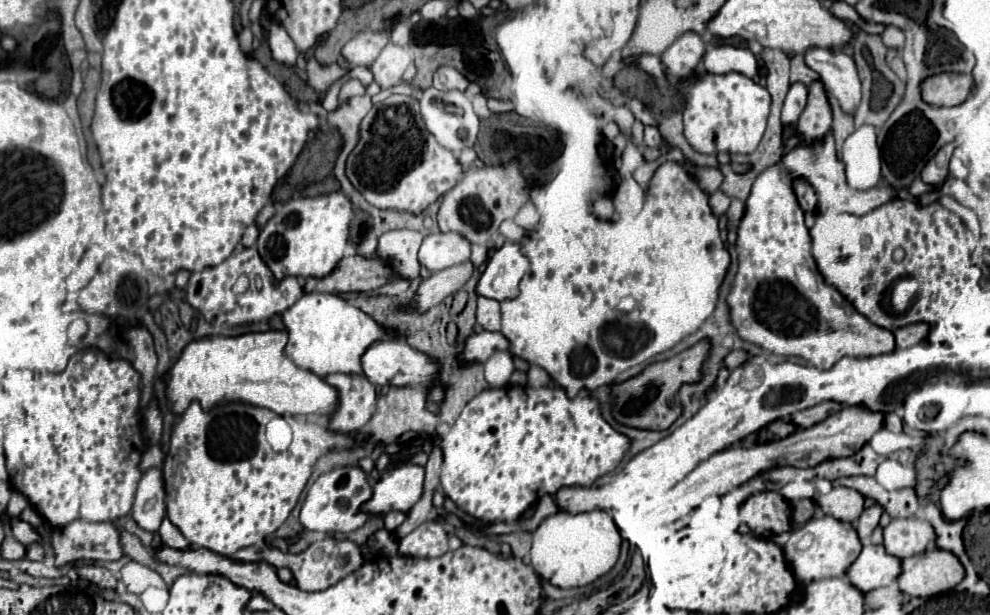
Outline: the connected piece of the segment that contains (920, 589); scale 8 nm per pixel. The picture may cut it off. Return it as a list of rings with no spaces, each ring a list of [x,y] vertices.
[[[926,548],[922,554],[900,562],[898,586],[908,596],[928,598],[954,588],[964,578],[964,568],[952,552]]]

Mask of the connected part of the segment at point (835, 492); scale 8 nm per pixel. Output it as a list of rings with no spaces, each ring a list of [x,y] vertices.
[[[836,486],[828,494],[814,494],[812,500],[818,506],[816,515],[814,515],[816,518],[818,516],[834,516],[840,522],[854,522],[854,520],[858,520],[858,516],[864,510],[864,496],[860,492],[856,492],[856,490],[852,490],[852,488],[846,488],[846,486]]]

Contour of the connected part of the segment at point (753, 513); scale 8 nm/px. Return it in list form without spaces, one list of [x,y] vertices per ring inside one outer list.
[[[758,492],[742,502],[738,514],[744,524],[750,526],[752,532],[758,534],[758,524],[766,522],[766,516],[774,516],[774,508],[778,508],[778,500],[784,500],[780,492]]]

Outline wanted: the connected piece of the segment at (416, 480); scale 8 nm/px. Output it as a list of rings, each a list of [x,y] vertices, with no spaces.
[[[416,464],[396,466],[380,472],[378,482],[372,486],[372,498],[360,510],[368,516],[384,516],[392,510],[410,512],[420,500],[424,486],[424,468]]]

